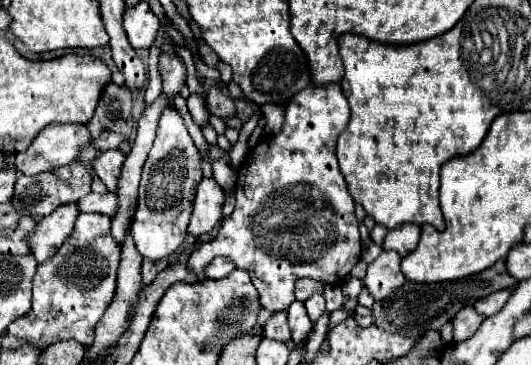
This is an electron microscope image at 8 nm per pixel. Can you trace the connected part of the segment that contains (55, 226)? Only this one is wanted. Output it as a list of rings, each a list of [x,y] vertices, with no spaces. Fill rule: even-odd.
[[[68,203],[68,205],[58,207],[54,213],[42,217],[36,223],[34,233],[26,237],[26,243],[30,245],[30,251],[34,251],[34,257],[38,263],[52,257],[56,249],[66,241],[66,237],[72,233],[78,213],[80,211],[76,203]]]

